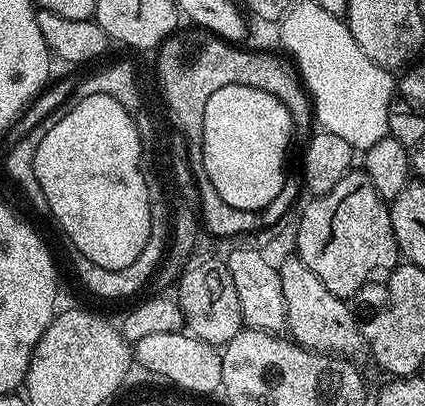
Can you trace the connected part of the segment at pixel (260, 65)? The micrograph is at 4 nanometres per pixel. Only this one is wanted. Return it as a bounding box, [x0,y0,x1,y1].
[155,29,313,171]

